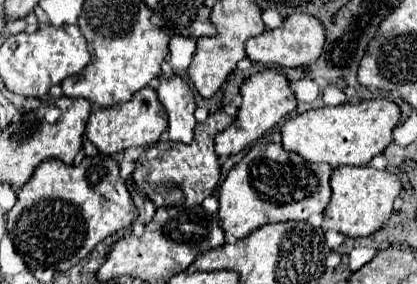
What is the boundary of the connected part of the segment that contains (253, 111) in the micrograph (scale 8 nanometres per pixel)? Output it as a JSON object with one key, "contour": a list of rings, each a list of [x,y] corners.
{"contour":[[[274,68],[262,70],[262,72],[246,78],[240,86],[240,94],[242,94],[242,104],[238,108],[234,122],[214,138],[214,150],[218,156],[234,156],[234,154],[246,150],[266,130],[276,126],[284,116],[288,116],[290,112],[296,110],[296,98],[288,86],[288,80]]]}

